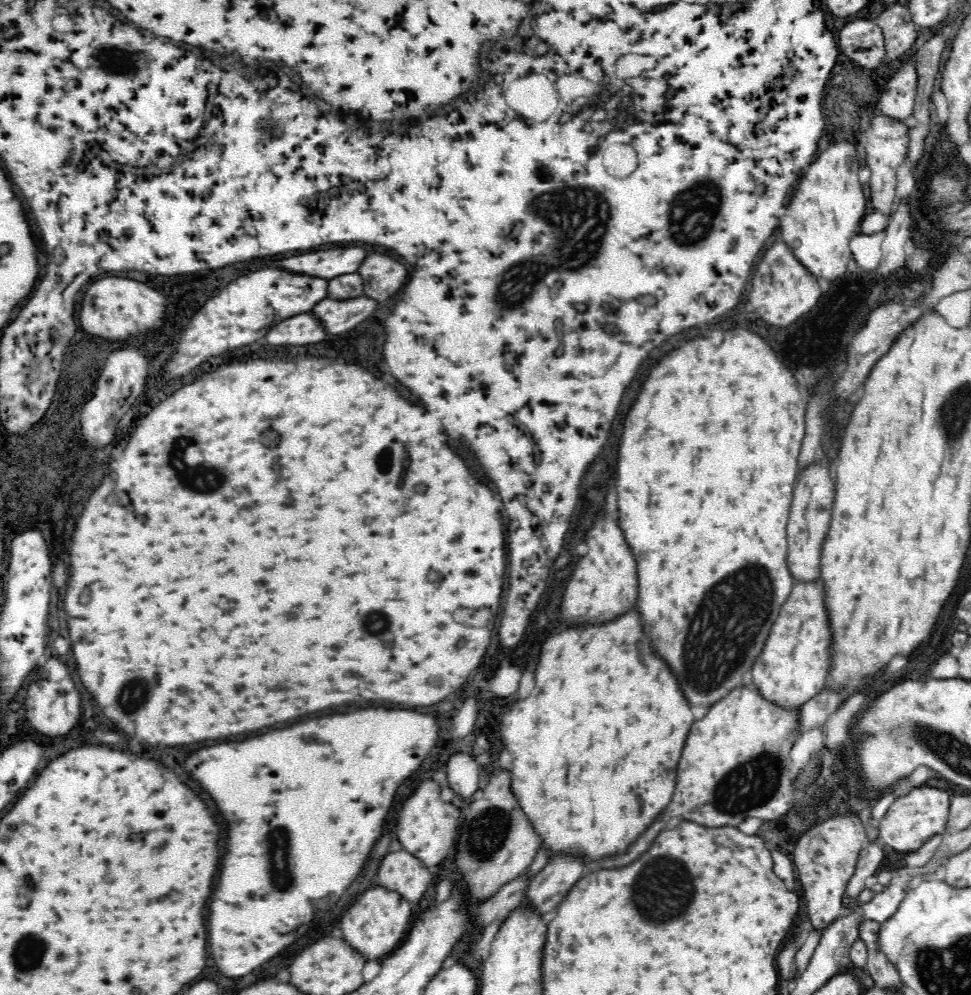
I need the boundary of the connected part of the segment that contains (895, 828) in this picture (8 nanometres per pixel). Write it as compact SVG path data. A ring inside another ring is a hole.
M914 788L908 796L900 796L894 800L894 804L888 808L884 818L880 819L880 841L888 844L894 850L900 852L912 852L918 850L925 842L937 834L942 834L946 828L951 805L950 794L938 788Z

